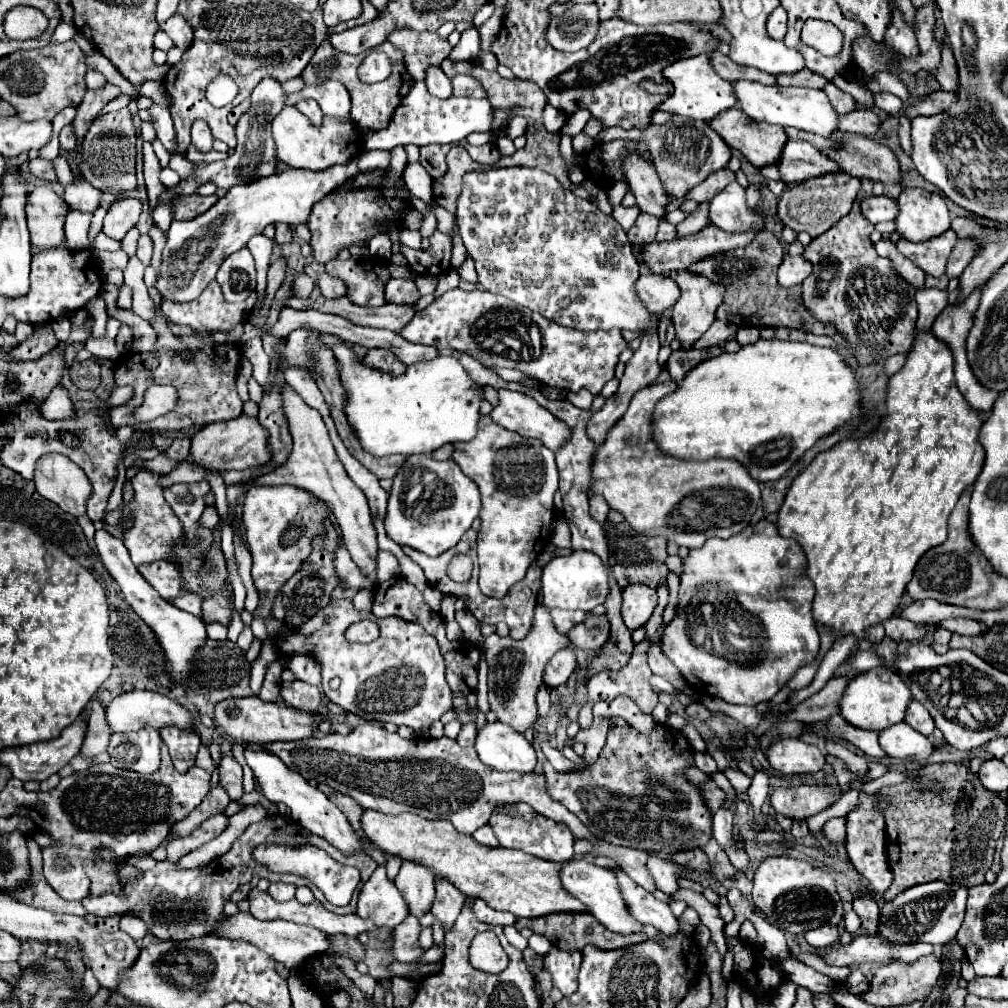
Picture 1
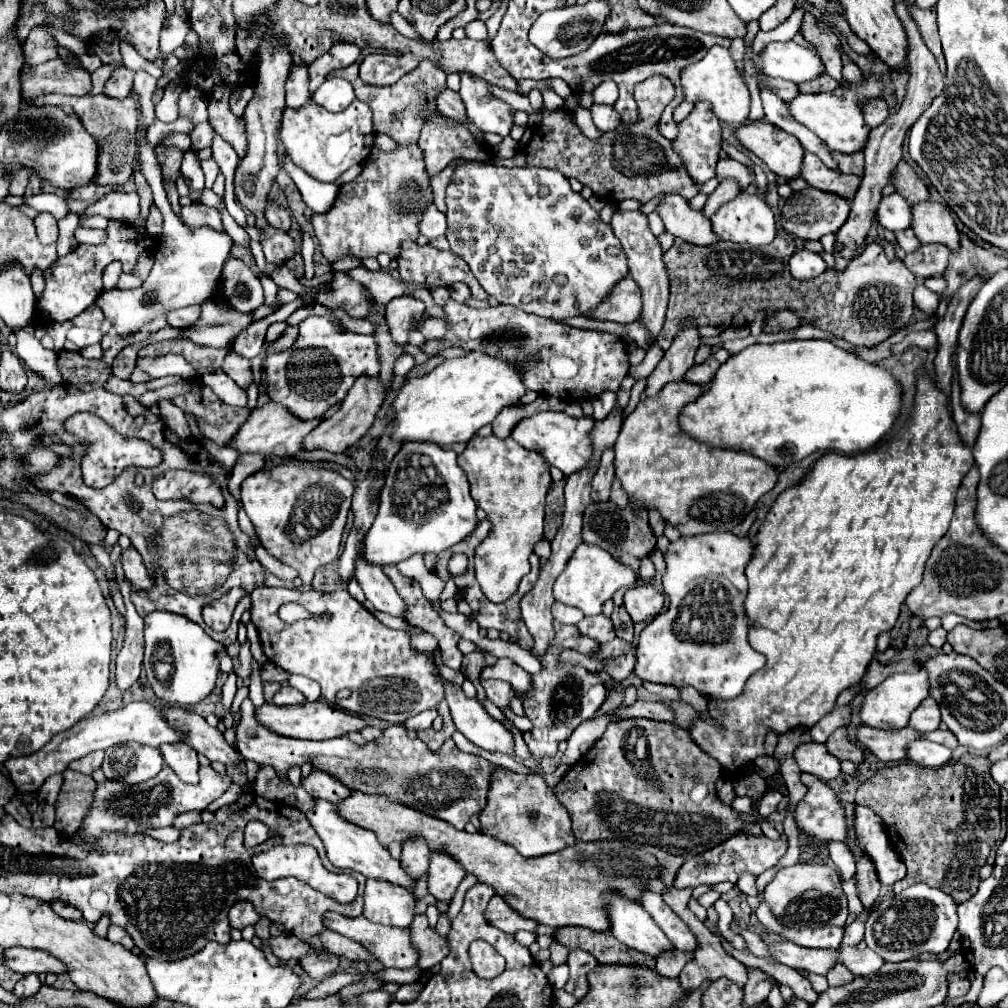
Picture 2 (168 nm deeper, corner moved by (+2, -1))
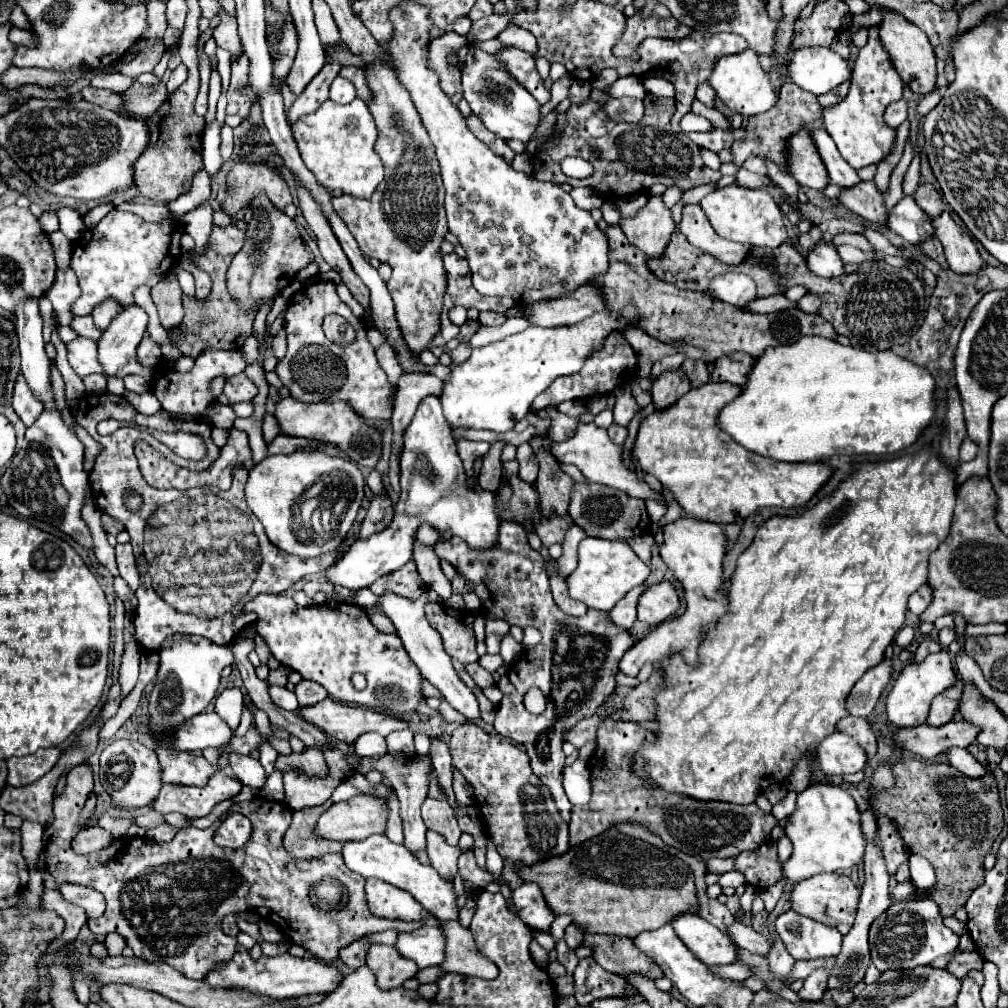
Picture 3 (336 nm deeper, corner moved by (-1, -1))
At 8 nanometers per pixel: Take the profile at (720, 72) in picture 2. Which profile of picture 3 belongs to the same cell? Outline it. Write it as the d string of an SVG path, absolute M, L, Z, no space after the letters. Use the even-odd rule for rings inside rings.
M746 50L740 56L724 56L718 60L712 76L708 78L712 88L716 90L718 98L736 114L754 116L760 112L770 110L778 102L778 90L770 82L770 76L762 70L758 62L758 54L754 50Z

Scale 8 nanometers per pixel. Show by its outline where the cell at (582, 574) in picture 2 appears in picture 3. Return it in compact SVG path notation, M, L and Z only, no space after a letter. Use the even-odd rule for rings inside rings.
M584 538L578 546L578 566L568 576L568 590L574 600L584 602L588 608L610 610L618 600L626 596L634 586L644 584L650 574L650 566L644 564L628 542Z

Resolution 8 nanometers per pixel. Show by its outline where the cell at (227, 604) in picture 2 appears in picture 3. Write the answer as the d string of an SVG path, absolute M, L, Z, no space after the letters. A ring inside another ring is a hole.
M284 594L256 596L246 606L258 612L258 634L266 640L280 664L296 670L306 680L322 684L336 702L388 712L392 716L416 710L420 704L418 692L422 692L422 676L396 634L378 632L368 614L352 604L324 602L298 612L294 612L294 606L294 600ZM356 672L366 676L368 684L364 690L352 688L350 680Z

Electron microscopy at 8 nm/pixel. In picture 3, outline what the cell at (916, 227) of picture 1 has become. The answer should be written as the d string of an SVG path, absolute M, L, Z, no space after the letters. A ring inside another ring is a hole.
M944 212L940 218L932 220L936 238L944 244L944 254L948 266L956 274L978 274L986 264L980 258L978 246L972 236L966 234L952 218L950 212Z

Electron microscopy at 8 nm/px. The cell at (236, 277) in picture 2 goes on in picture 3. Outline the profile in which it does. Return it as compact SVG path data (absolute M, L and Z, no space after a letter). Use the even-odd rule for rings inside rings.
M250 336L250 338L244 342L244 346L242 346L240 350L242 350L244 356L246 356L246 364L252 364L252 362L256 360L256 356L258 356L258 344L256 344L256 338Z

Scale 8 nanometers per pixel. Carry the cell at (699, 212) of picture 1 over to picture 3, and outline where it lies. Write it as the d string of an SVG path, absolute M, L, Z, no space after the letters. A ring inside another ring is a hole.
M740 168L736 174L736 184L746 186L746 188L764 188L764 186L772 186L774 182L770 180L770 176L760 176L760 174Z

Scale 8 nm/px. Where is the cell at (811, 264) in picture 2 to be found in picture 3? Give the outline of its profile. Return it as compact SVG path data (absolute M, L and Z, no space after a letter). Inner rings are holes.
M814 246L806 256L808 268L822 278L838 278L844 274L844 262L834 246Z

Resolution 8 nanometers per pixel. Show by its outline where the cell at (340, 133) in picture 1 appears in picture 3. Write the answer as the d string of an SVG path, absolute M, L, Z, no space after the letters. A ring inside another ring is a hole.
M356 98L346 106L326 100L316 112L294 124L294 138L306 168L330 190L342 190L354 198L370 198L384 178L380 156L374 152L376 126L364 100Z

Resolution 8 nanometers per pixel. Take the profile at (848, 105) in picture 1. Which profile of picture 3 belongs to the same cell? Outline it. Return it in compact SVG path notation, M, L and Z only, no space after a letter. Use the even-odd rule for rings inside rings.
M898 100L898 102L892 102L888 108L886 108L886 114L884 114L884 122L892 128L898 128L904 120L908 118L908 102L906 100Z

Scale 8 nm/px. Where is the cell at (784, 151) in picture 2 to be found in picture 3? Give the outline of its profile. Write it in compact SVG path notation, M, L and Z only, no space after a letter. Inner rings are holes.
M800 130L792 136L792 140L788 140L788 148L790 148L790 174L802 186L822 192L830 184L830 178L812 136L806 130Z

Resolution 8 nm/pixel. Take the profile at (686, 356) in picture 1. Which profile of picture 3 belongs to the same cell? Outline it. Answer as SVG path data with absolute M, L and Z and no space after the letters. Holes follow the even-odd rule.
M736 352L736 356L726 356L720 358L714 364L714 372L712 372L712 380L714 382L730 382L730 384L746 384L748 380L748 372L754 366L754 358L752 356L744 356L742 352Z

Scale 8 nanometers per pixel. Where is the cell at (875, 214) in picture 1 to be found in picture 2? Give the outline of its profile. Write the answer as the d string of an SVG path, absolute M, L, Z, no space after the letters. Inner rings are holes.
M891 194L891 196L885 196L881 202L879 202L879 208L877 208L877 222L891 230L891 232L897 232L897 230L905 230L909 228L911 224L911 212L909 212L909 204L903 200L901 194Z

